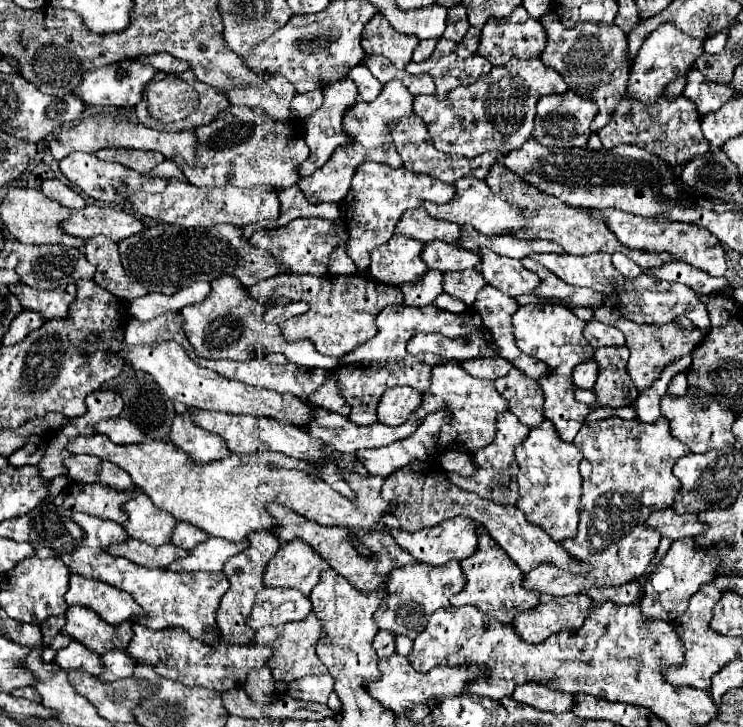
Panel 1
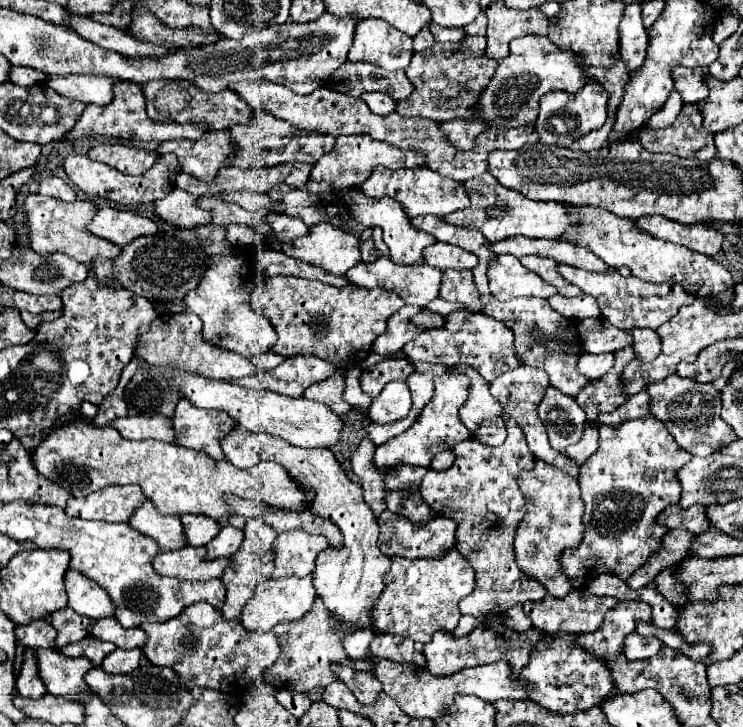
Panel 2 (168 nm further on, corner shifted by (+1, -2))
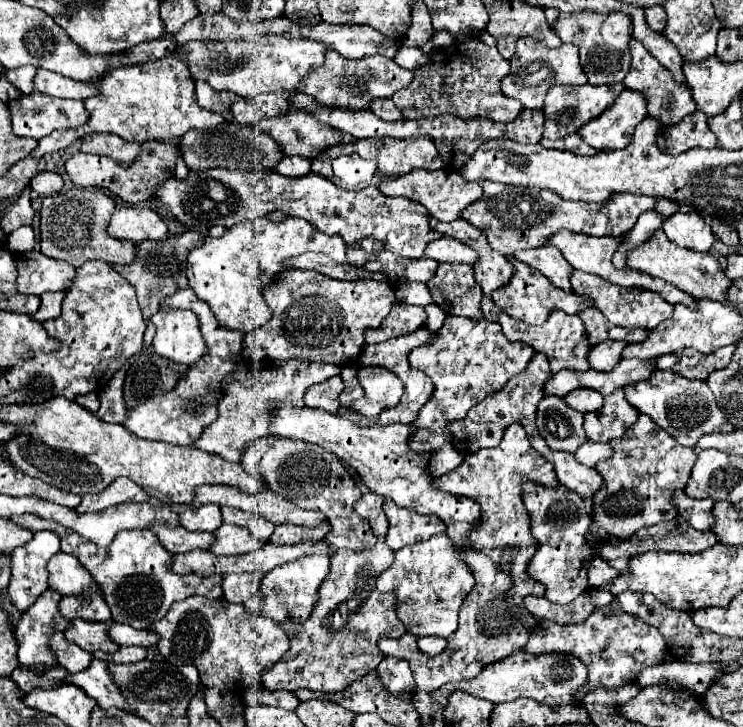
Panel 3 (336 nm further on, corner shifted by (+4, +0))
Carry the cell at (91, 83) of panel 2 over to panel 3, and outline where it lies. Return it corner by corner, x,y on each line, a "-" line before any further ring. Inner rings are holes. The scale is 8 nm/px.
37,70
35,78
33,78
33,86
35,90
39,90
41,94
49,94
49,96
57,96
57,98
89,98
97,94
95,84
87,84
87,82
77,82
71,78
65,78
57,72
45,72
45,70

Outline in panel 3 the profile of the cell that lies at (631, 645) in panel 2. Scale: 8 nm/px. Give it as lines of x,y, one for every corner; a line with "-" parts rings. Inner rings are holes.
613,600
613,604
607,604
605,608
595,608
581,624
553,624
551,620
541,622
529,638
525,652
561,652
581,658
589,668
589,684
575,694
575,700
583,700
583,696
597,686
617,688
635,682
643,668
663,662
667,656
667,644
657,628
637,620
637,616
629,616
629,612
621,612
621,606

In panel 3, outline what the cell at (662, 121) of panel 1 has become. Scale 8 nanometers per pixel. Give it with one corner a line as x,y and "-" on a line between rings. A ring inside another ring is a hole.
701,110
685,116
679,124
671,126
669,138
677,140
679,154
689,150
689,148
695,148
695,146
701,146
701,148
715,148
717,146
717,138
709,130
707,118

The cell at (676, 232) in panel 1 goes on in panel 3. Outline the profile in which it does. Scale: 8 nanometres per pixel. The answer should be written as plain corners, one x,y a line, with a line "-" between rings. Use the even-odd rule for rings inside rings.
695,210
673,214
669,220
663,222
663,230
671,242
695,252
707,252
715,242
707,220

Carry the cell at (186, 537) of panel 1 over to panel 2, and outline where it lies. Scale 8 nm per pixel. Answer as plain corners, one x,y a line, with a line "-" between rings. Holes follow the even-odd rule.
194,514
182,516
182,526
184,526
188,546
204,546
220,532
218,522
214,522
212,518
194,516

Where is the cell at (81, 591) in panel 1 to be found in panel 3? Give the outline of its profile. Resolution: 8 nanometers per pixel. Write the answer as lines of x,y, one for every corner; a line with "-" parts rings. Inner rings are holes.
57,552
49,560
47,572
49,572
49,588
61,592
61,596
85,594
93,580
89,572
81,566
81,562
77,562
73,556
65,552

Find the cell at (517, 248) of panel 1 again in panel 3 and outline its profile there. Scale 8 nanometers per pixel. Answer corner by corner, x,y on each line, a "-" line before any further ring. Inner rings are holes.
559,230
555,236
551,236
547,240
547,246
557,246
561,250
561,254
565,256
565,260
575,268
575,270
583,270
583,272
589,272
589,274
597,274
601,276
603,280
609,280
613,284
619,284
619,286
629,286
629,288
645,288
645,290
651,290
651,292
657,292
665,298
665,302
669,304
689,304
689,308
697,308
697,304
693,304
693,298
685,292
681,292
679,288
673,288
671,284
665,284
665,280
657,280
653,276
645,276
645,272
637,272
633,268
623,268
619,270
611,258
615,254
615,250
619,248
619,240
613,238
613,236
601,236
601,238
595,238
595,236
585,236
585,234
573,234
569,230

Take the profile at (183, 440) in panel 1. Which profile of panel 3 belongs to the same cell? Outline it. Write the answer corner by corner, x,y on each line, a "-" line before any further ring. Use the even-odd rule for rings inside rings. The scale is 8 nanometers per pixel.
261,360
257,364
245,364
229,378
229,384
221,388
219,398
219,418
203,430
201,438
195,442
199,450
219,454
229,462
241,462
243,450
249,442
273,436
269,432
269,424
273,420
273,408
279,402
291,404
295,408
303,408
303,396
307,386
321,384
329,376
337,376
341,372
335,364
325,362
303,362
303,360

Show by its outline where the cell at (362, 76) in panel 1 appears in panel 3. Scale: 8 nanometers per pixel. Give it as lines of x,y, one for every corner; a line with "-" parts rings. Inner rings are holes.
391,98
373,100
371,112
373,112
375,116
379,116
381,120
399,120
399,118
401,118
401,112
395,108
395,104
393,104

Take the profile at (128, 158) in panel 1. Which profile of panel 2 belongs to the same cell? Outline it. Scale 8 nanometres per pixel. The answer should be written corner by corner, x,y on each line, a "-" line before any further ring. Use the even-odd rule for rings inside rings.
98,144
98,146
90,148
88,156
96,162
104,162
104,164
120,170
122,174
130,174
130,176
144,174
158,160
156,152
138,150
138,148
122,146
122,144

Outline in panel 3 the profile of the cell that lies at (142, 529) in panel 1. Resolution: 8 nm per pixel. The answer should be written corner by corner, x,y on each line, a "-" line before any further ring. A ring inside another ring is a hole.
153,524
153,532
157,534
159,542
171,552
171,554
183,554
191,552
195,548
209,550
215,534
209,532
187,532
185,528
169,528
165,524

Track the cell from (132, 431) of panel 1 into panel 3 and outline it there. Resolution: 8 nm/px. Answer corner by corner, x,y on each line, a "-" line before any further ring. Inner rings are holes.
183,288
181,292
175,292
173,296
165,298
160,303
161,308
193,310
199,318
199,330
205,338
207,352
201,360
197,360
197,364
193,364
193,368
187,368
187,372
177,380
173,392
153,396
141,406
133,408
129,412
125,428
137,434
139,438
161,440
179,446
193,446
195,440
201,436
201,432
217,418
217,396
221,394
221,384
225,384
225,380
229,380
229,376
237,368
237,358
243,348
243,334
237,330
221,328
211,308
191,288

